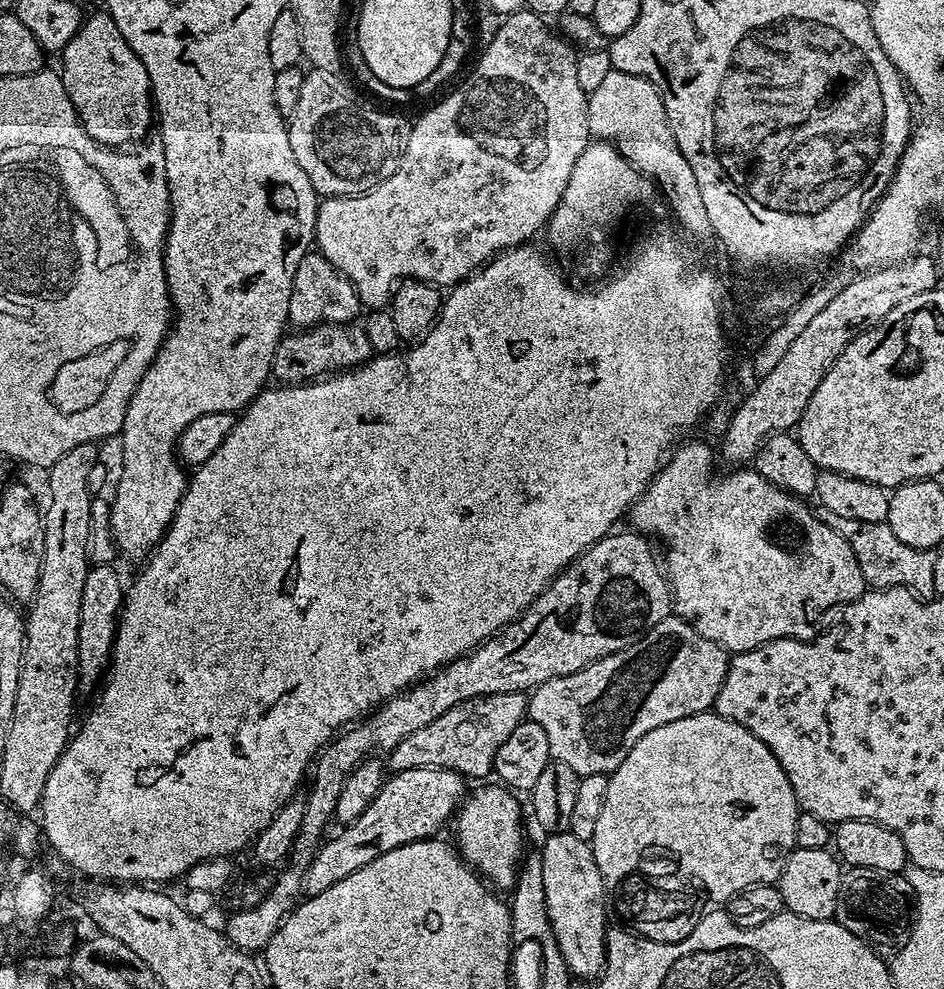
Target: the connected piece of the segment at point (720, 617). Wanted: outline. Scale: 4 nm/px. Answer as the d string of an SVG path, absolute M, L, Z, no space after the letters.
M691 440L684 442L689 442L689 444L681 443L661 463L656 475L648 483L647 490L634 501L630 509L631 527L649 538L655 538L657 541L660 539L664 543L662 564L666 569L668 583L672 586L672 607L675 615L692 624L694 630L698 630L698 634L702 634L702 638L710 638L710 642L718 642L718 646L722 646L724 651L729 654L754 650L766 642L774 642L775 640L811 640L813 636L817 635L816 623L823 618L827 608L833 607L832 609L835 609L841 604L849 604L850 601L857 600L866 591L864 575L858 566L858 558L854 554L850 542L846 542L846 538L842 538L842 534L834 531L827 519L820 517L819 520L804 505L807 503L801 497L774 486L768 480L763 480L751 467L744 466L739 470L728 470L732 472L726 473L725 476L715 476L716 468L712 465L713 445L711 448L710 445L703 444L700 440Z

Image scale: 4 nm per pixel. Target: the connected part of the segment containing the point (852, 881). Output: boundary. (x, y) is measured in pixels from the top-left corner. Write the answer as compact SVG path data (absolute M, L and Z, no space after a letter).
M848 868L840 878L834 919L837 924L846 926L850 934L862 938L877 950L899 950L912 933L915 906L915 895L904 875Z

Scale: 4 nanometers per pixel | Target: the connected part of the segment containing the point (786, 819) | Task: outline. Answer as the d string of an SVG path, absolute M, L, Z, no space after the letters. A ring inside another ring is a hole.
M709 710L686 718L678 718L678 722L666 722L666 726L658 726L658 730L650 730L650 734L646 734L646 738L638 738L638 742L630 750L630 754L626 754L622 766L618 766L608 776L606 802L602 802L602 815L598 818L598 827L594 829L590 843L594 862L598 862L598 870L604 879L604 892L612 892L612 896L616 896L616 908L620 908L620 912L624 912L623 923L631 931L645 936L648 940L673 944L686 938L686 934L690 934L690 930L694 930L694 926L699 922L701 916L705 915L704 900L708 900L708 896L712 896L713 906L720 906L731 896L750 886L776 884L779 881L788 856L796 847L794 822L797 811L796 795L778 758L774 758L774 754L770 754L766 745L758 738L754 738L754 734L750 734L750 730L746 730L738 722L717 716L715 711ZM664 880L668 880L668 884L672 884L672 888L676 888L676 884L680 884L680 892L684 892L684 888L688 888L688 892L696 892L696 896L700 896L700 900L660 900L660 884L664 884Z

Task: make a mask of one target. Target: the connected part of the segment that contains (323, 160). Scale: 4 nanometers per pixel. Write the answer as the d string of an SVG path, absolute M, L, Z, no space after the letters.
M312 68L305 71L298 107L287 121L294 158L298 158L298 166L306 170L306 178L310 178L317 197L320 198L359 196L386 182L386 178L390 178L390 174L398 170L412 133L412 124L406 117L395 116L392 112L379 112L376 108L367 108L366 105L359 104L342 81L340 76L330 74L330 70Z

